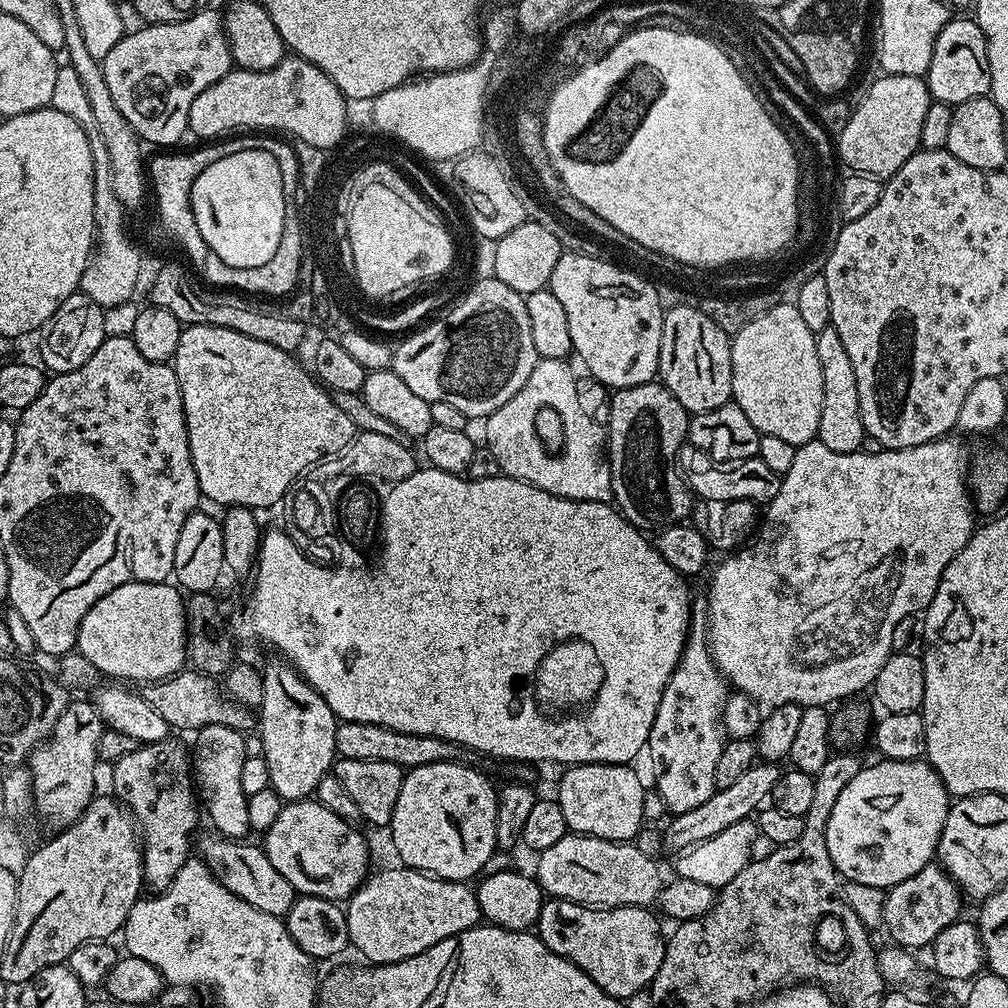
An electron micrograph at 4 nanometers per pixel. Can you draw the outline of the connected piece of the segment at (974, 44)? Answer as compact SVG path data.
M949 19L934 42L934 54L930 54L930 66L926 77L928 94L932 100L953 106L962 102L979 100L992 91L990 86L990 58L986 34L977 26L975 19Z

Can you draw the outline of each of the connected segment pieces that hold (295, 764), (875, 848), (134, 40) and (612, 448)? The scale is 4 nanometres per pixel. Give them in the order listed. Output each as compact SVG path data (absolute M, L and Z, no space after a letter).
M272 658L268 665L263 665L264 685L262 702L258 709L258 732L260 728L260 748L266 767L270 769L270 786L281 801L307 800L315 793L318 782L333 771L336 754L337 718L326 706L322 694L304 681L303 676L283 658Z
M877 759L877 764L861 767L858 774L842 789L834 810L830 810L830 822L826 822L824 837L826 850L834 862L837 873L845 881L853 880L866 886L893 888L898 882L906 882L918 870L933 863L936 847L946 822L950 797L942 778L932 769L927 759L885 760Z
M201 8L190 18L169 24L145 23L137 32L125 34L104 56L106 86L110 86L114 106L122 110L122 118L145 145L178 143L188 132L194 98L233 71L224 17L214 8Z
M660 382L622 388L613 391L611 396L612 405L608 408L608 422L606 421L606 465L612 479L611 499L615 507L635 528L641 530L687 521L694 493L688 487L682 472L680 476L675 460L680 447L685 447L688 438L690 413Z

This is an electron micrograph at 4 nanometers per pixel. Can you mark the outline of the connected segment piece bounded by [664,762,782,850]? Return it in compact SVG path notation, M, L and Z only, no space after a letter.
M757 762L750 770L746 770L746 774L742 774L742 778L738 778L738 782L725 788L717 788L714 794L710 794L710 798L706 798L706 802L702 802L702 806L694 806L694 810L673 815L664 832L665 846L687 850L706 842L706 838L714 838L714 834L722 834L722 830L734 826L734 822L749 819L771 797L781 771L779 763Z

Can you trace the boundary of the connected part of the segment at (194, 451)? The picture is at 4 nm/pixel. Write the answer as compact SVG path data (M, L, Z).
M190 324L181 331L178 338L178 350L174 357L174 367L178 386L182 390L182 406L186 414L186 430L190 442L190 458L194 462L194 474L198 474L198 486L201 497L205 501L213 500L216 504L234 508L272 508L281 503L287 496L289 488L293 487L305 475L307 468L315 466L319 460L327 456L339 457L351 445L358 435L353 417L340 404L335 404L333 393L325 388L307 367L304 368L296 361L297 357L291 352L280 350L270 342L260 342L258 338L248 338L238 330L230 330L213 324Z

